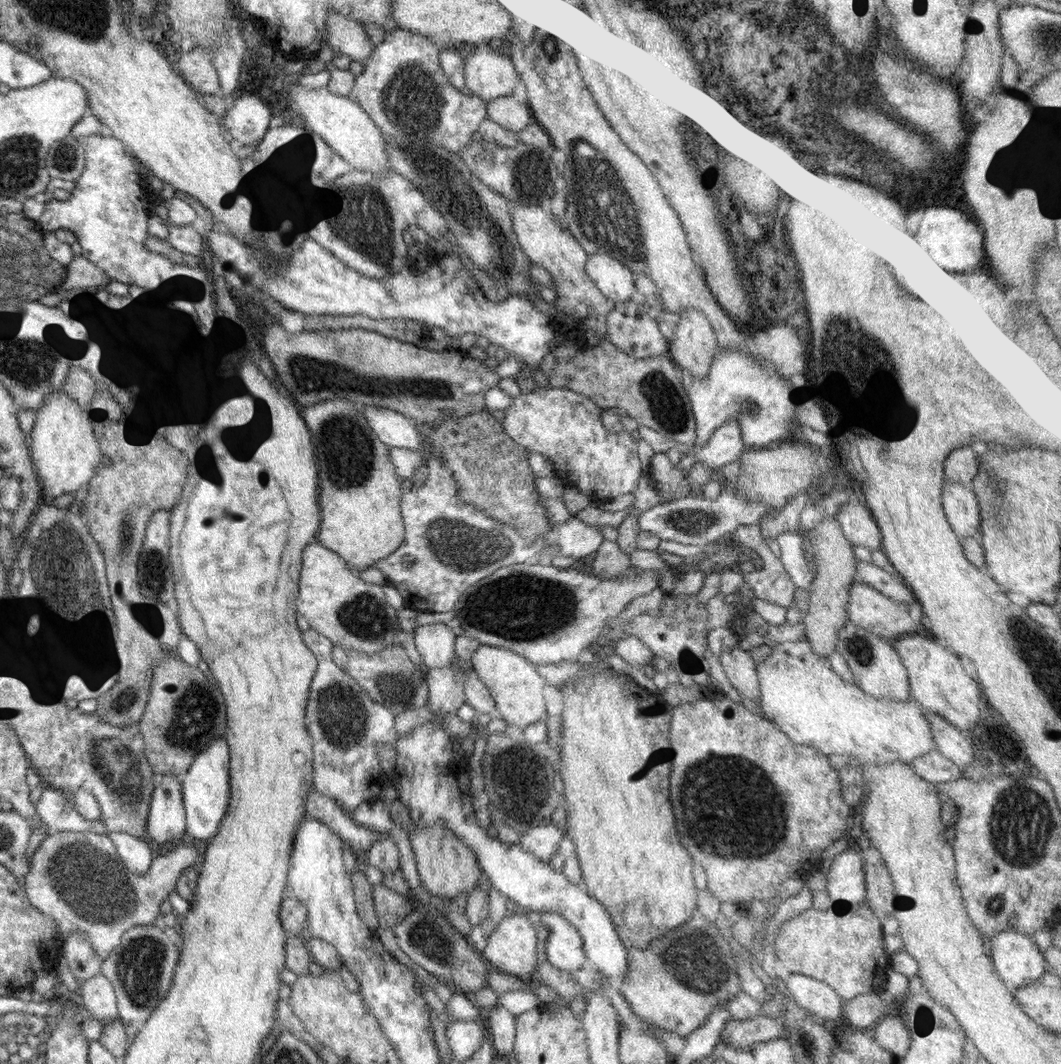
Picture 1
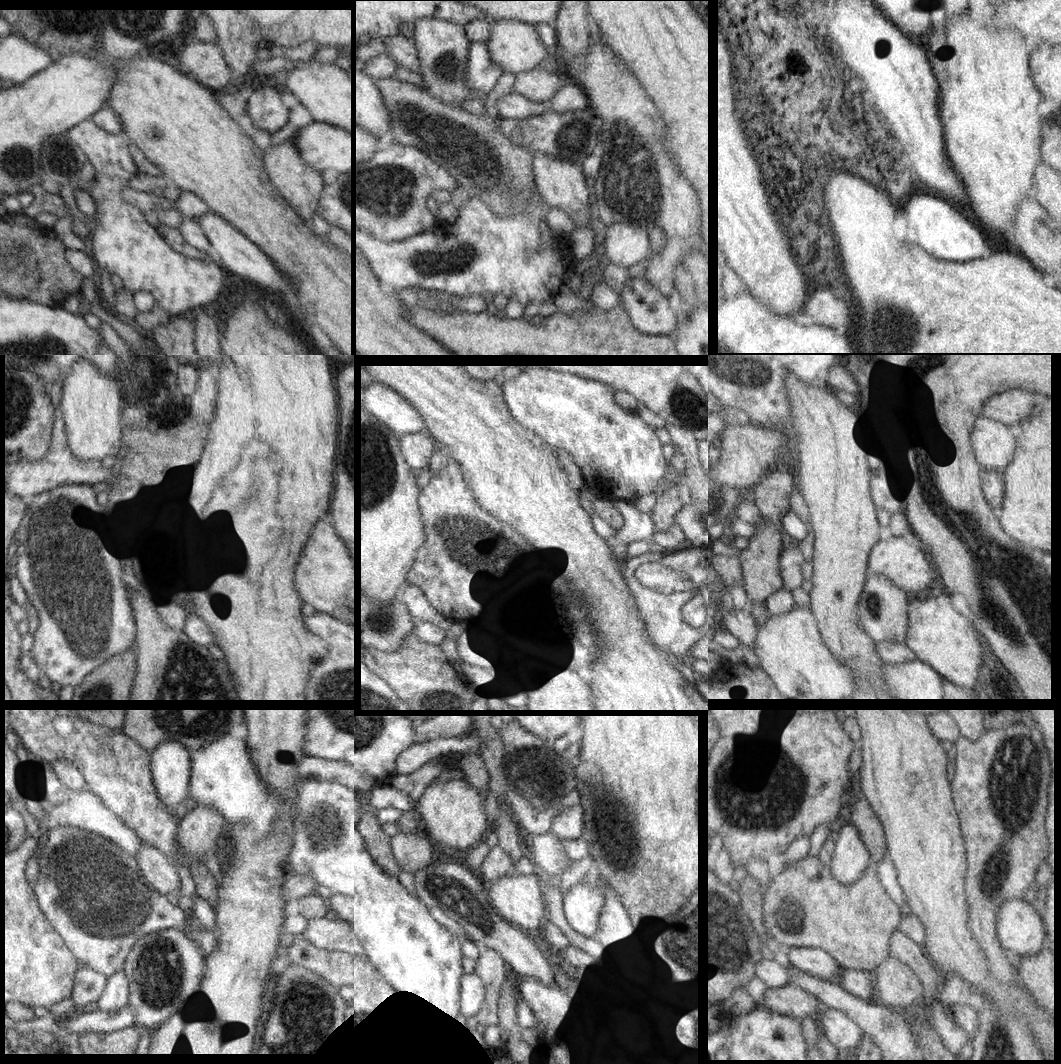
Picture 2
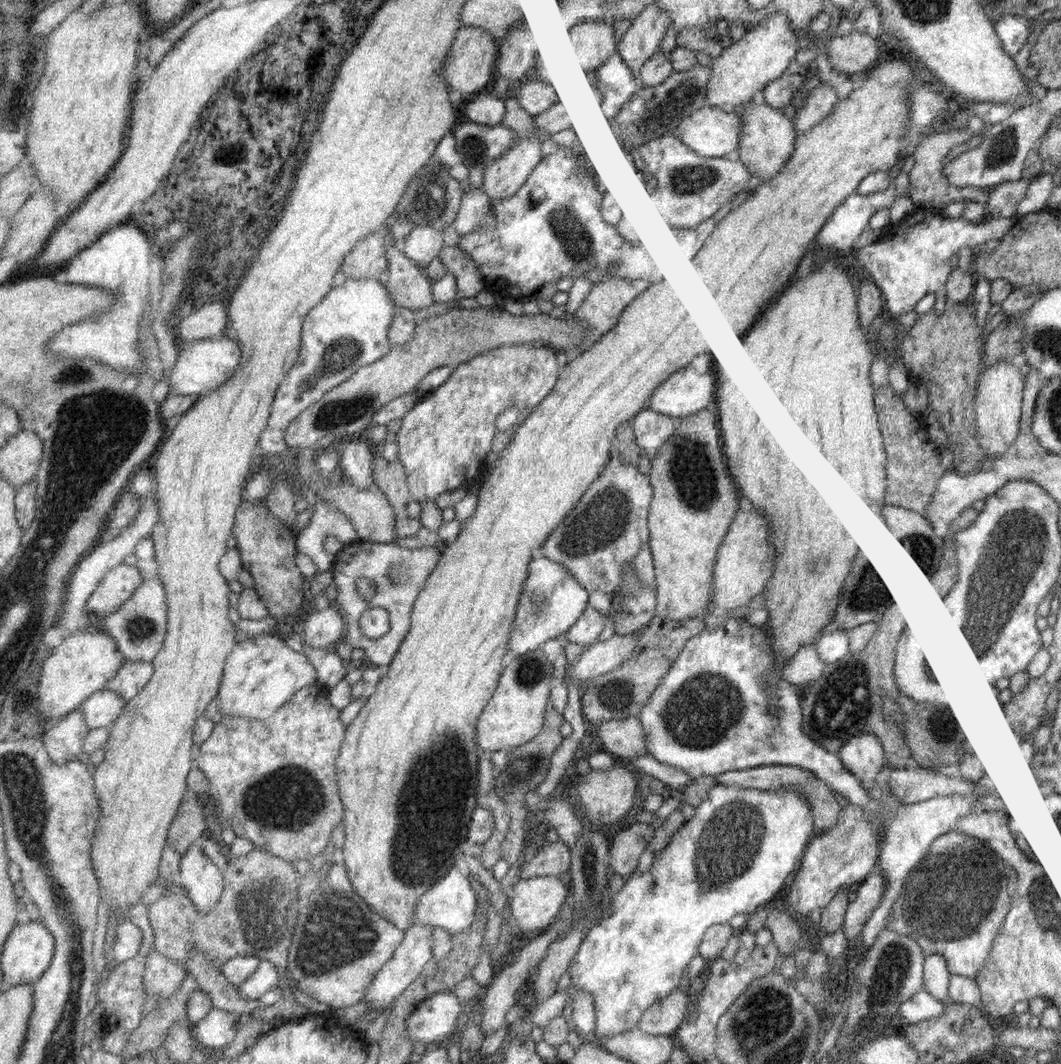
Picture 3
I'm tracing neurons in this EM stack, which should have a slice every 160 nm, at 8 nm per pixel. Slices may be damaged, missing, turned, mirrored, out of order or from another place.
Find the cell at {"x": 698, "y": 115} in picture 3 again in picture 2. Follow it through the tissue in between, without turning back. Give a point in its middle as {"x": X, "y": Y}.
{"x": 325, "y": 147}

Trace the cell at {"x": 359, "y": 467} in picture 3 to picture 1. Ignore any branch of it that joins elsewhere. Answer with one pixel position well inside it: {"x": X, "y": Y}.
{"x": 726, "y": 445}

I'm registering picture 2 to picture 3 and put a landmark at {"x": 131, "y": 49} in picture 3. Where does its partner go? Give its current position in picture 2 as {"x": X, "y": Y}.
{"x": 925, "y": 21}

